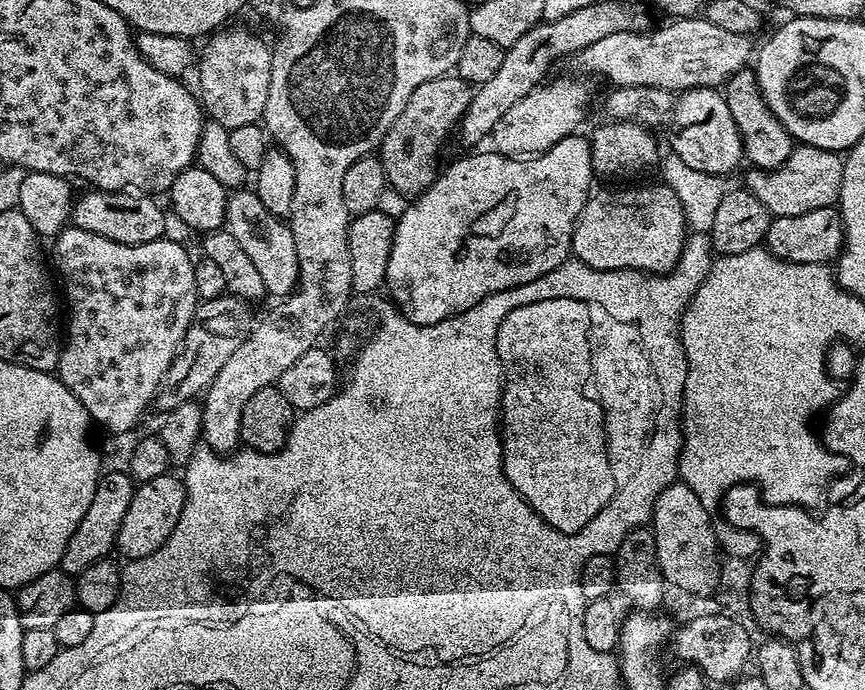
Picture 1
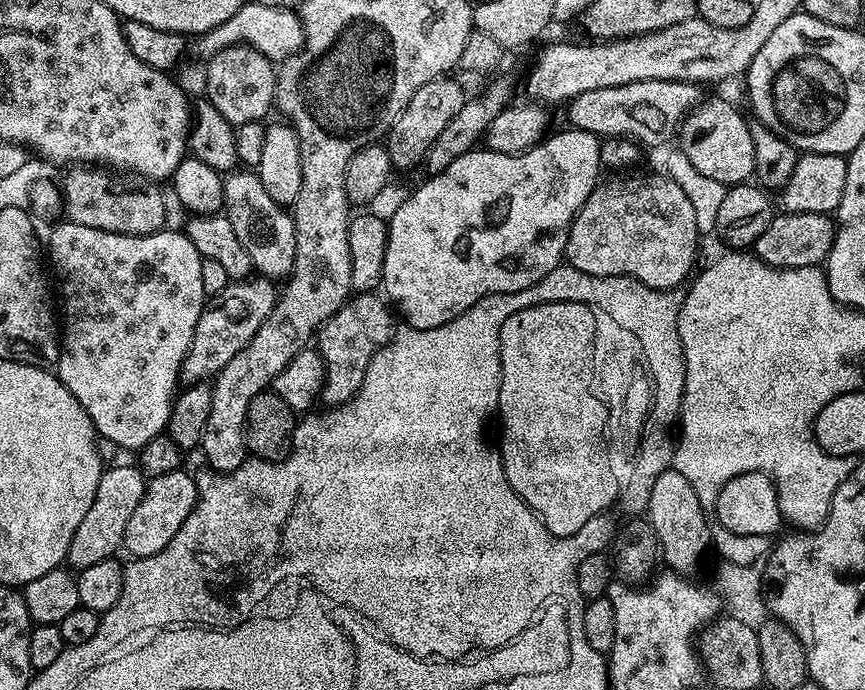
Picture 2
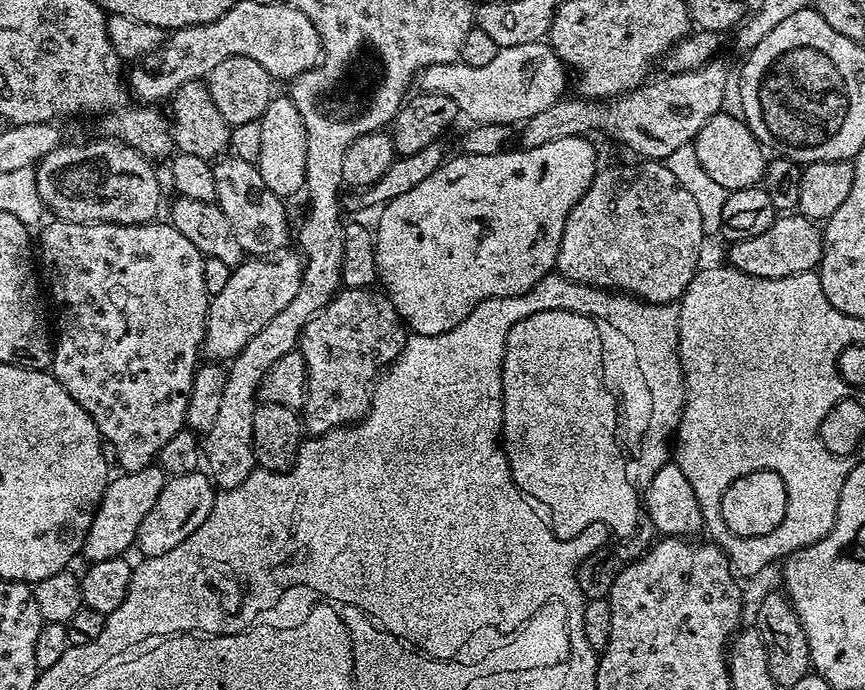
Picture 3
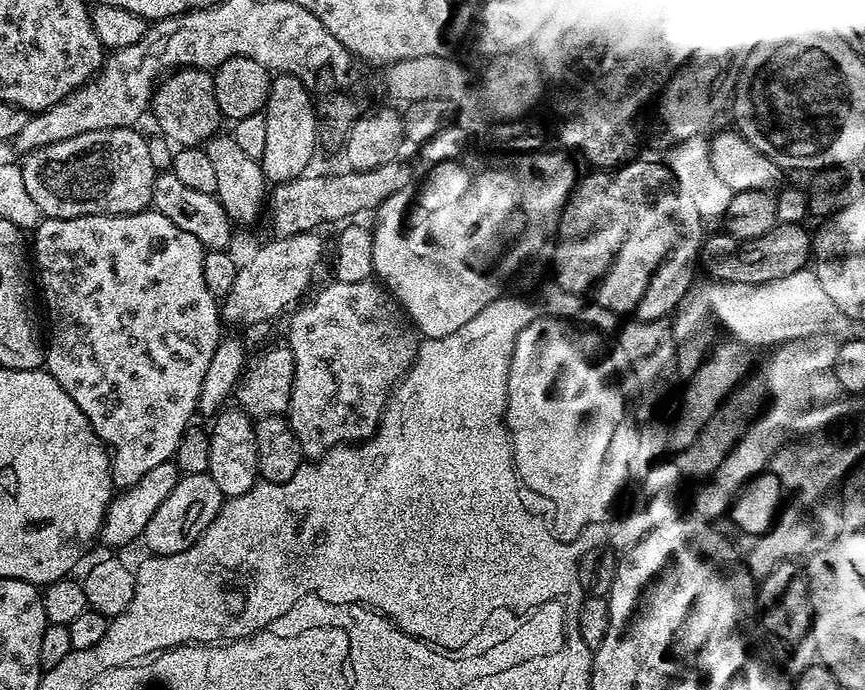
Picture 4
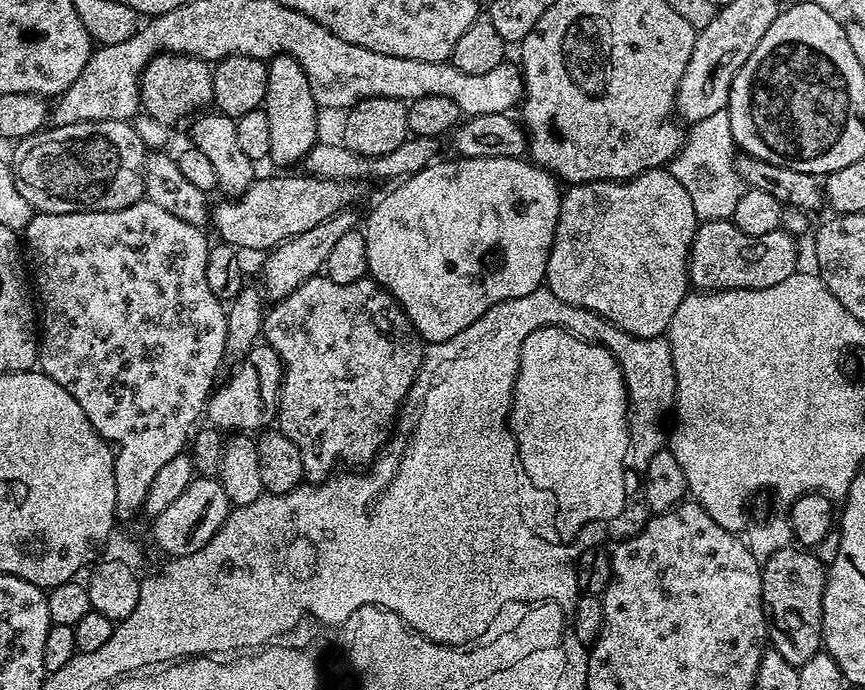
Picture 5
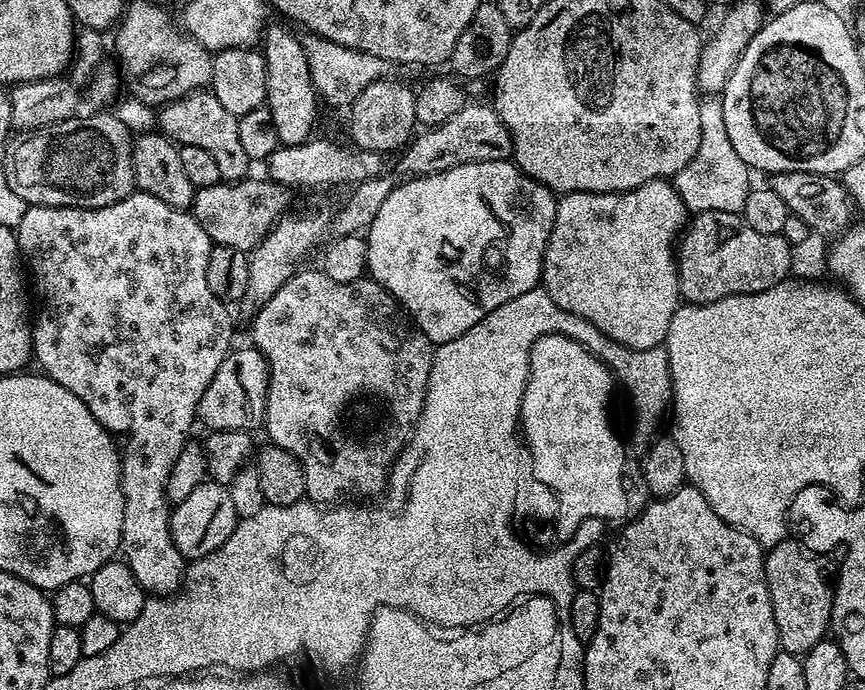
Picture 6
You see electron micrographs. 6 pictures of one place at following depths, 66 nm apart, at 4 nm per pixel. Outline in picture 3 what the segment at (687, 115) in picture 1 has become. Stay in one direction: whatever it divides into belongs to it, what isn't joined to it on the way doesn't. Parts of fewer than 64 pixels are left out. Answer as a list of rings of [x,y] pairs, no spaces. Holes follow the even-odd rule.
[[[721,110],[698,130],[694,147],[698,154],[698,162],[702,162],[702,170],[730,192],[737,192],[743,188],[757,187],[764,179],[766,167],[766,149],[754,138],[754,134],[739,115],[731,116],[728,110]]]

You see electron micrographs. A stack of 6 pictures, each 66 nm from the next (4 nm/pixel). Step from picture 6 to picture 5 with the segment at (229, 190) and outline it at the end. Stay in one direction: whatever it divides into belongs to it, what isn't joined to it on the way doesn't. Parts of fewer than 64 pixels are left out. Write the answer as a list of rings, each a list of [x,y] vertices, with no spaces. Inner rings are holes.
[[[299,174],[300,176],[264,176],[253,180],[252,185],[241,196],[221,199],[221,204],[211,209],[210,224],[216,227],[221,241],[232,245],[237,250],[249,248],[252,252],[267,253],[284,240],[294,238],[298,234],[306,234],[314,230],[326,218],[351,209],[364,196],[365,185],[359,180],[323,180],[317,176]]]

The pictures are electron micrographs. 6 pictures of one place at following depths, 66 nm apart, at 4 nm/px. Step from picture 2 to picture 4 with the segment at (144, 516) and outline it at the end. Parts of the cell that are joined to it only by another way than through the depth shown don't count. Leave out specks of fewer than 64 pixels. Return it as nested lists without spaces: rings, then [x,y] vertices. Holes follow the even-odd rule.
[[[207,472],[202,474],[181,475],[178,486],[170,490],[162,506],[154,510],[154,518],[146,522],[146,530],[142,537],[142,544],[149,549],[149,553],[158,556],[169,556],[184,552],[202,533],[214,522],[218,510],[222,507],[226,497],[222,490],[218,490],[218,485],[214,483],[214,478],[210,478]]]

